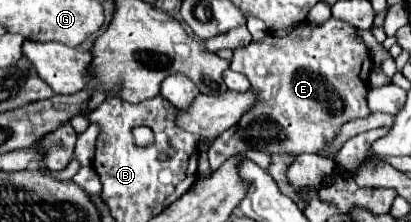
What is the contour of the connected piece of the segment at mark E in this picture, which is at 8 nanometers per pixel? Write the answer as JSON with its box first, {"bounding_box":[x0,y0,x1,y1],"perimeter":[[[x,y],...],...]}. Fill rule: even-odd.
{"bounding_box":[208,17,370,173],"perimeter":[[[330,17],[322,25],[312,25],[308,21],[300,25],[292,25],[292,29],[280,29],[276,33],[268,33],[260,41],[250,41],[248,45],[234,49],[234,57],[230,61],[230,69],[248,77],[252,89],[256,89],[258,101],[256,105],[240,119],[238,125],[224,131],[208,149],[210,173],[214,173],[226,159],[236,153],[258,149],[264,153],[318,153],[322,147],[332,143],[338,135],[344,121],[356,117],[368,117],[370,109],[366,105],[368,91],[368,75],[370,75],[370,53],[364,41],[358,37],[358,29],[348,25],[346,21],[338,21]]]}

